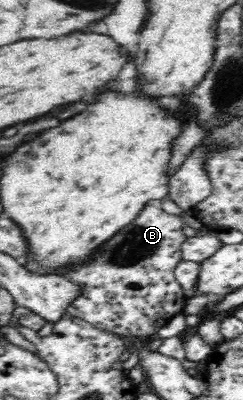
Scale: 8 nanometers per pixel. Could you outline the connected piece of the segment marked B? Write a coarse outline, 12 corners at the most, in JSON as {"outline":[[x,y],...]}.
{"outline":[[147,205],[59,269],[66,312],[155,337],[188,300],[174,270],[189,214]]}

